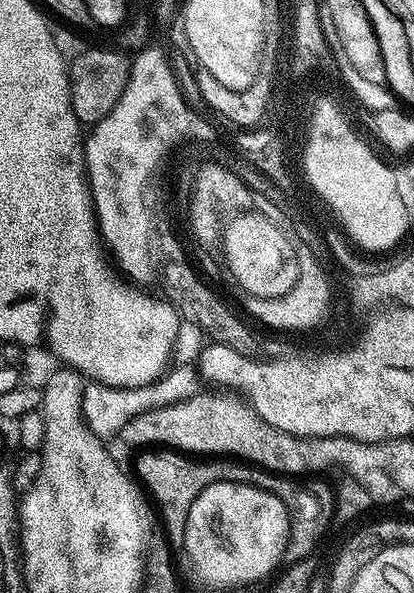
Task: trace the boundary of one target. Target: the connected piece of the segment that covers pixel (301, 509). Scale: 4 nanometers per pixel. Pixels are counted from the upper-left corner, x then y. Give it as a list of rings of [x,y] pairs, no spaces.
[[[153,446],[153,456],[147,455],[145,451],[138,455],[137,476],[136,479],[143,488],[145,483],[144,491],[153,495],[152,503],[155,508],[165,508],[164,514],[159,517],[159,523],[165,527],[170,545],[177,540],[185,540],[187,514],[191,510],[191,502],[195,502],[195,498],[199,498],[199,494],[203,494],[203,490],[215,482],[239,482],[253,484],[257,488],[267,488],[271,494],[275,494],[284,502],[285,509],[289,512],[289,541],[283,557],[286,565],[297,564],[314,555],[313,547],[320,542],[321,535],[325,532],[325,523],[329,520],[320,498],[305,485],[308,483],[291,476],[283,476],[279,472],[266,472],[263,468],[246,464],[236,458],[202,458],[190,454],[186,460],[181,460],[179,451],[169,456],[169,448]]]

